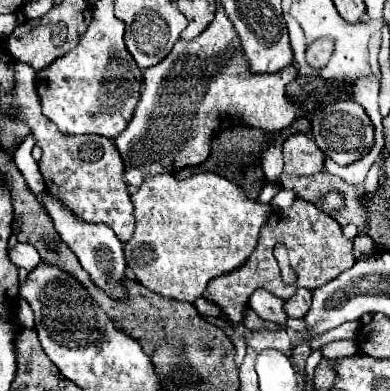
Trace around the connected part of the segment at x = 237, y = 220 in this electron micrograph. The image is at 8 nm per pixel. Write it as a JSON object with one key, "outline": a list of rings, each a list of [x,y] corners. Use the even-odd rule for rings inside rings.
{"outline":[[[171,173],[147,177],[143,185],[131,195],[131,201],[135,205],[137,225],[133,237],[125,243],[127,265],[143,287],[163,297],[189,303],[193,303],[207,291],[207,285],[213,277],[231,273],[247,261],[257,245],[259,229],[267,223],[273,211],[271,205],[247,199],[245,191],[239,185],[215,173],[191,175],[183,181],[175,179]]]}

